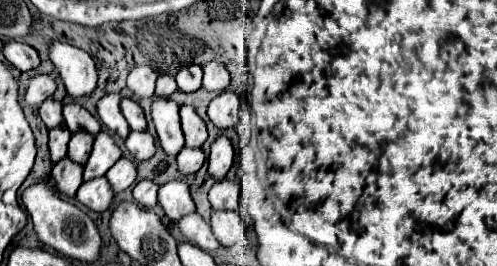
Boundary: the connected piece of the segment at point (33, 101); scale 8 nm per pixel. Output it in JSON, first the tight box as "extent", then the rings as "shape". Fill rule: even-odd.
{"extent":[24,74,56,106],"shape":[[[48,74],[32,76],[24,92],[24,100],[28,102],[28,106],[40,106],[46,98],[54,94],[54,90],[56,90],[56,82]]]}

